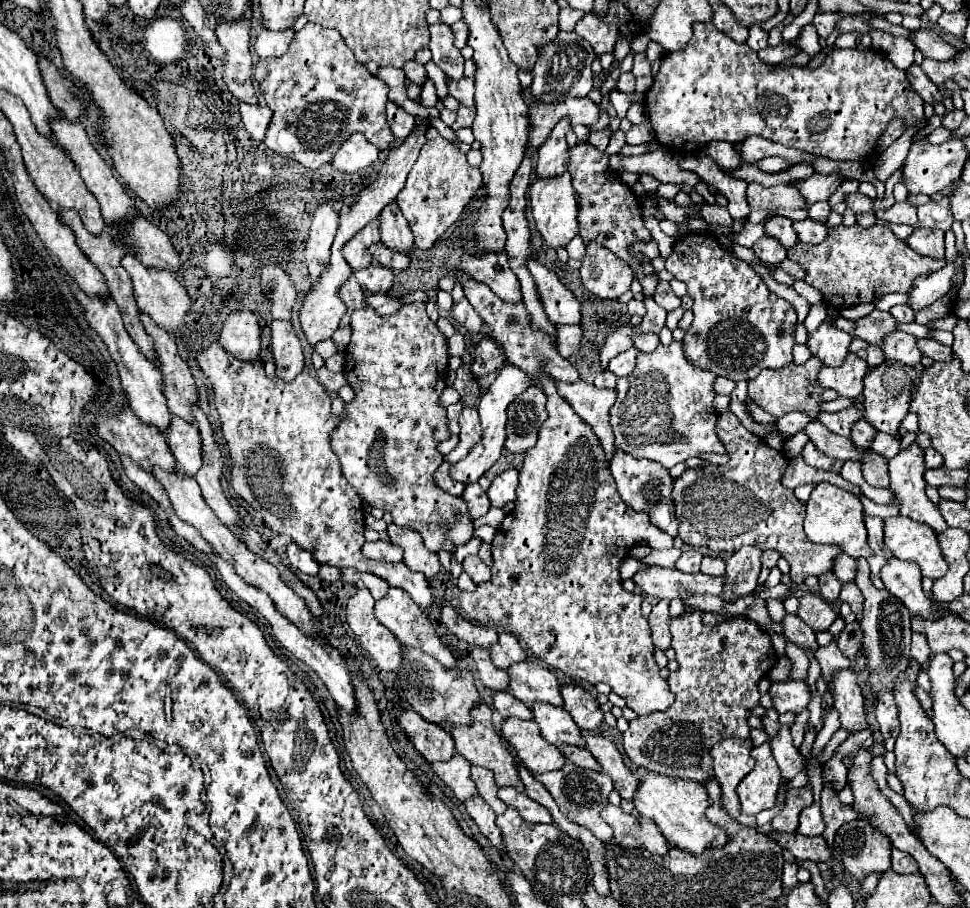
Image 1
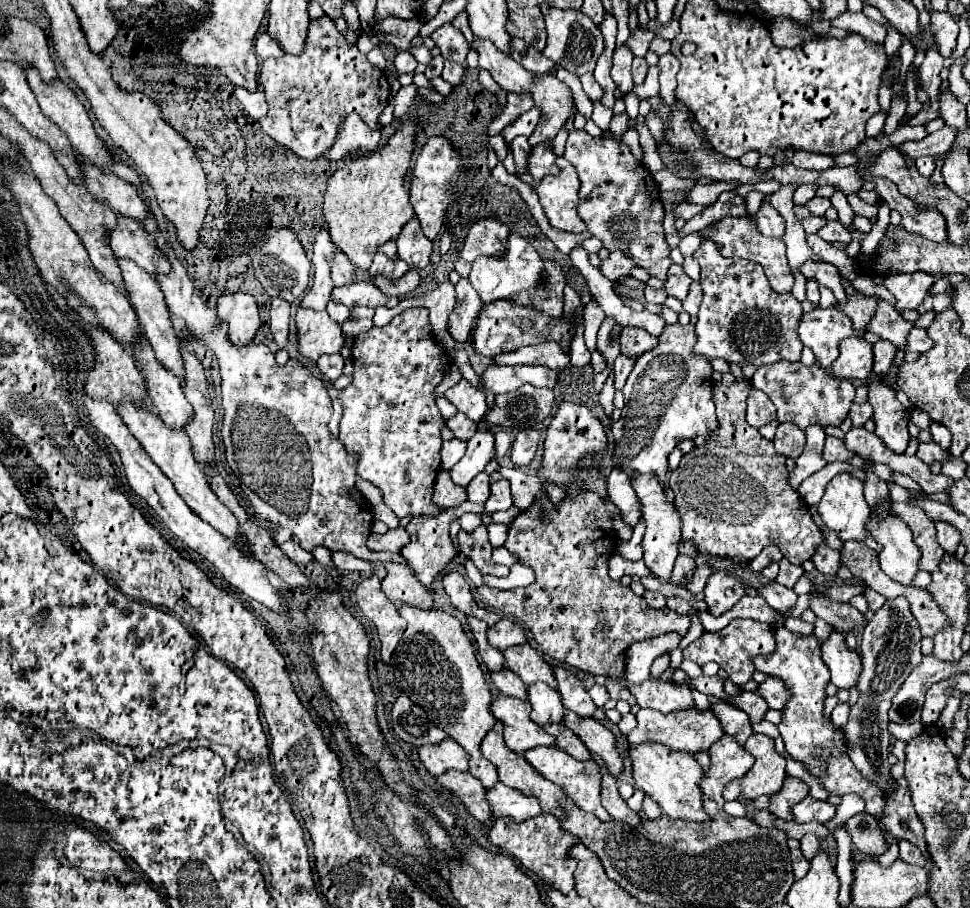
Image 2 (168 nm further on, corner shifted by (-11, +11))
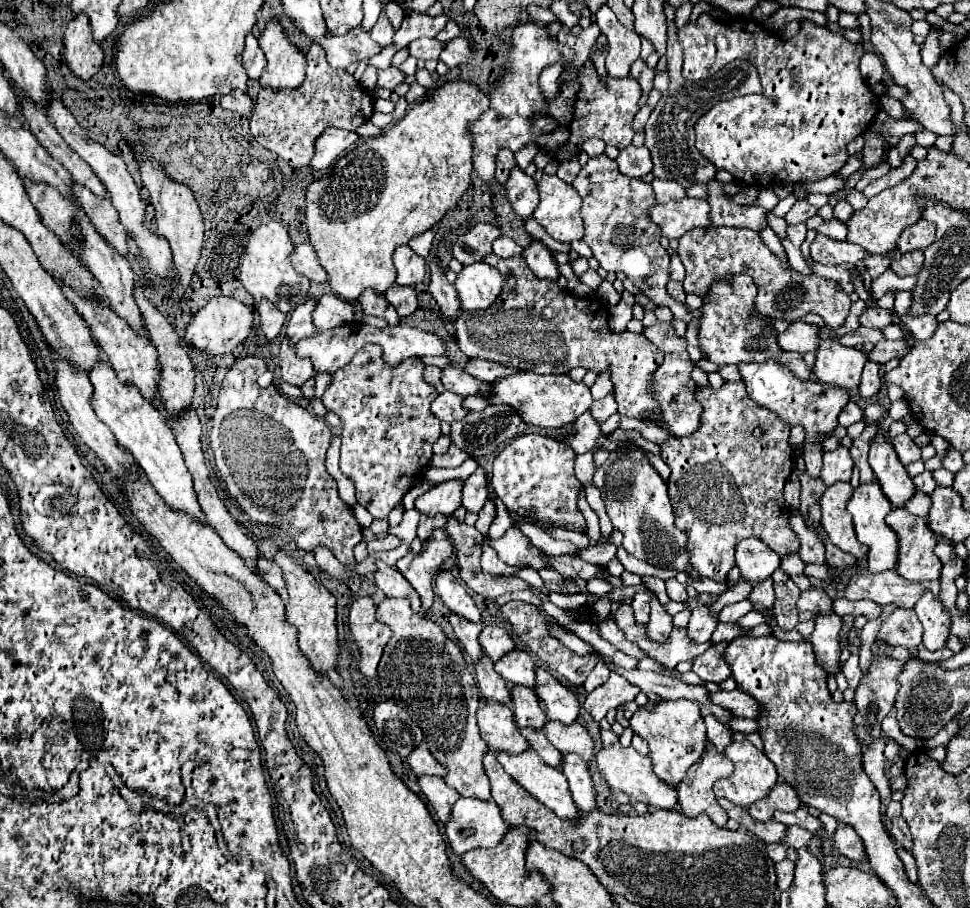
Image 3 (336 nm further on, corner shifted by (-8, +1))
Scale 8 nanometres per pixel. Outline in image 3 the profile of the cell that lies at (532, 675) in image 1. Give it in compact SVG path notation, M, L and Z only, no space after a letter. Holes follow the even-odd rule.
M511 650L495 662L495 672L509 684L535 688L535 664L527 652Z

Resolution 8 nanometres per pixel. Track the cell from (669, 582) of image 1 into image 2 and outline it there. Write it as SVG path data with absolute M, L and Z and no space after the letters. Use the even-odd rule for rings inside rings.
M614 554L614 558L610 558L610 576L614 580L620 580L626 574L640 574L640 578L644 578L644 576L652 576L654 578L654 574L644 564L644 560L632 562L632 560L624 560L620 554Z

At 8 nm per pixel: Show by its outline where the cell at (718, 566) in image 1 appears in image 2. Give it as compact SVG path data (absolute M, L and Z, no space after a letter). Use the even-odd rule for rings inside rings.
M702 564L702 566L698 566L696 572L694 572L694 580L692 580L690 584L686 584L686 588L692 590L694 594L698 594L700 590L704 590L704 586L706 586L708 578L712 576L712 572L714 572L712 564Z

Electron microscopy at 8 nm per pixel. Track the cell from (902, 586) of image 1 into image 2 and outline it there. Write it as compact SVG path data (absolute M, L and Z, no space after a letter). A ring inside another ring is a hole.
M880 508L880 514L882 522L874 518L868 522L870 534L884 546L880 552L880 568L898 584L910 586L920 570L922 552L914 546L912 530L904 522L890 518L888 508Z

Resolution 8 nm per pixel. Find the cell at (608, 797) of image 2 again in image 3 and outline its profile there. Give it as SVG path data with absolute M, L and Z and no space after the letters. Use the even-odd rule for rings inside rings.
M563 754L561 760L561 772L569 780L569 792L573 796L573 802L579 810L589 812L595 806L595 788L591 774L587 770L587 762L581 760L577 754Z

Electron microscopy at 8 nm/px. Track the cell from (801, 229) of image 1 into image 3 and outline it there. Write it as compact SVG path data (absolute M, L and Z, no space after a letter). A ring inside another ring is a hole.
M823 234L811 242L811 258L819 264L853 264L857 266L867 256L867 250L851 242L837 242Z

